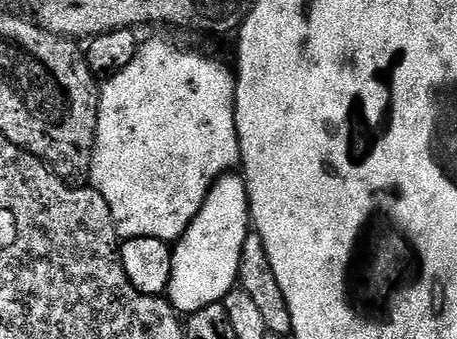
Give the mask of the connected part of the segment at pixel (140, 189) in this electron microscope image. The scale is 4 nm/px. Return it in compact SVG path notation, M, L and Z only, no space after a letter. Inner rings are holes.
M166 38L141 43L136 60L124 72L111 74L101 83L98 100L98 137L89 181L108 200L119 239L152 236L171 244L192 224L208 192L224 174L242 161L234 115L235 75L222 62L185 50Z

